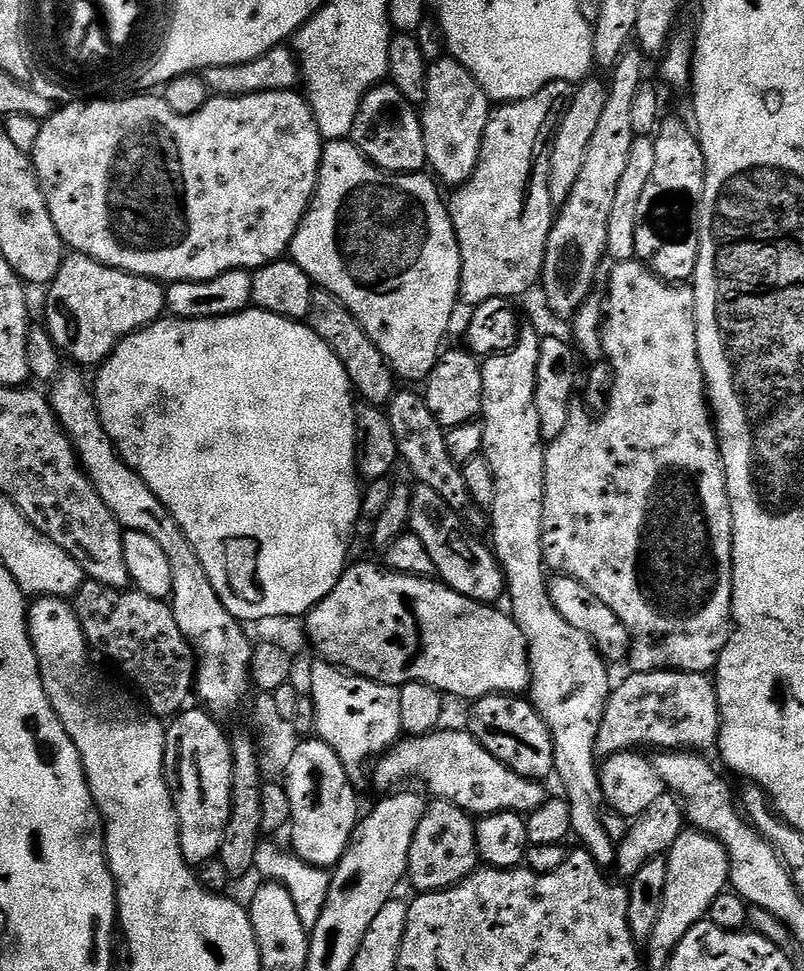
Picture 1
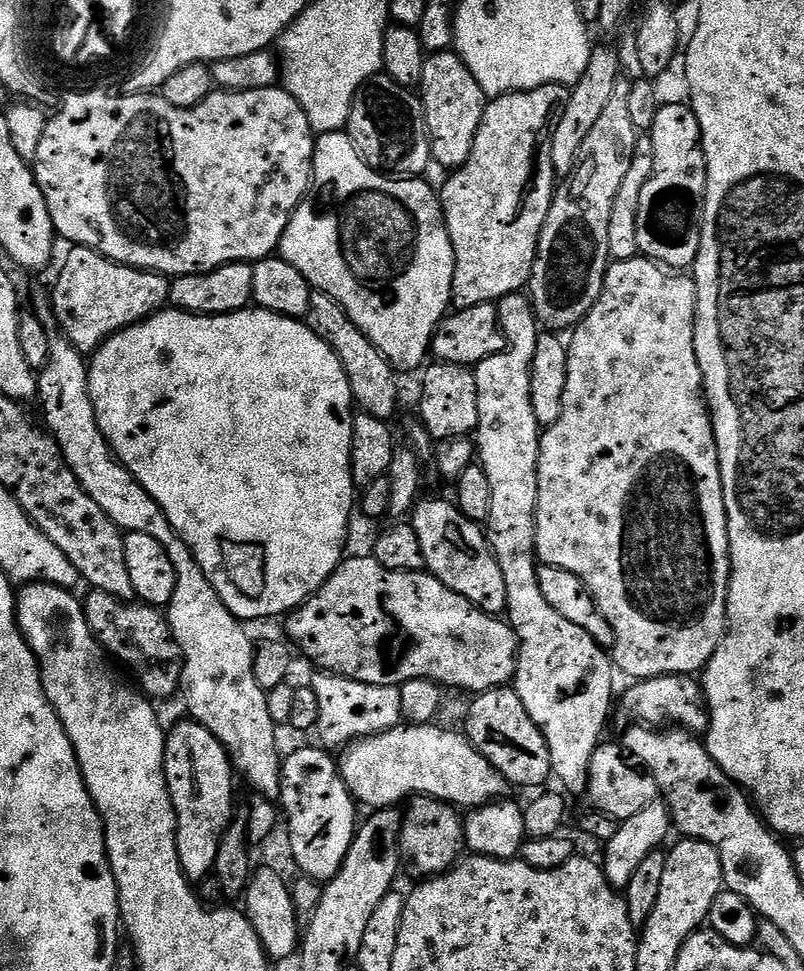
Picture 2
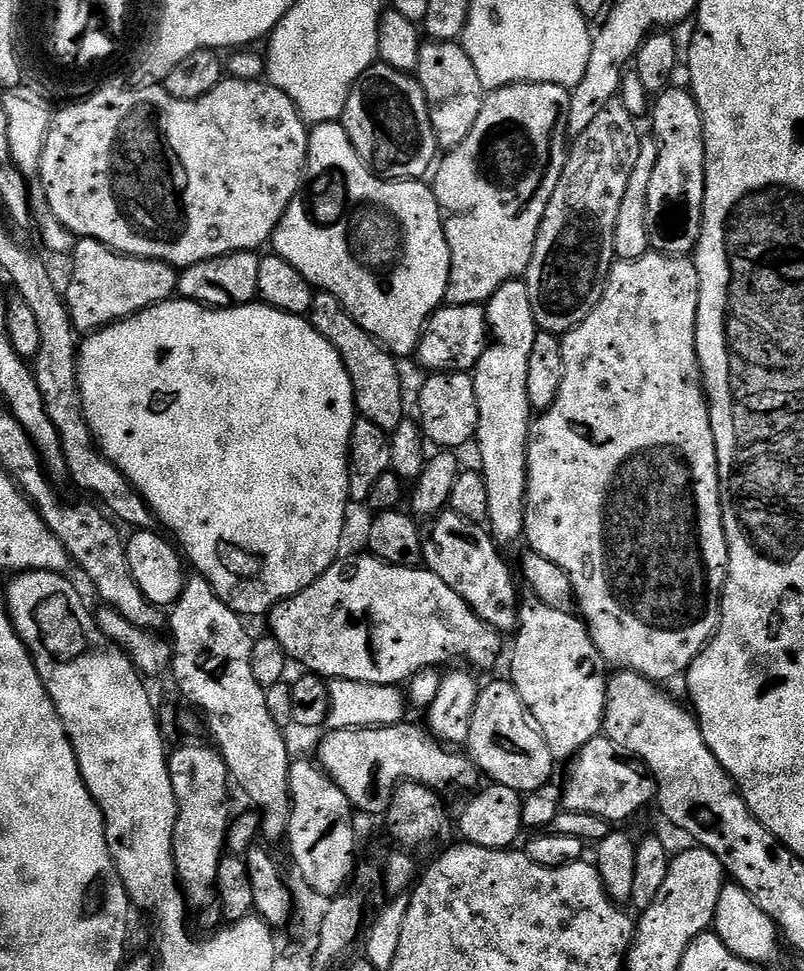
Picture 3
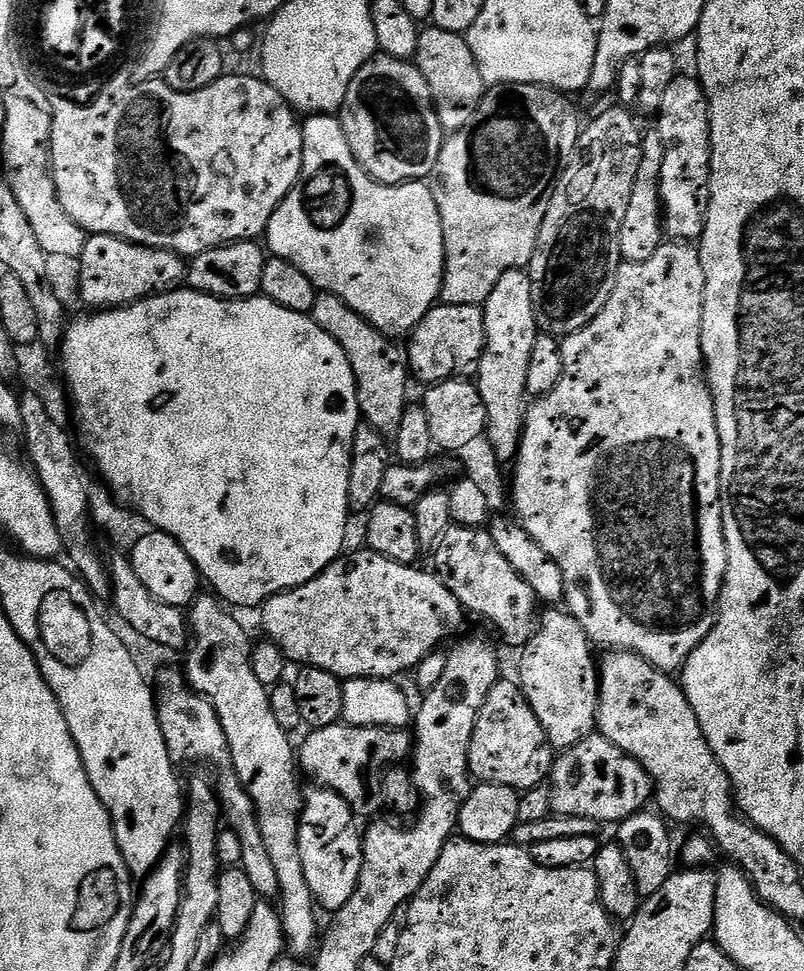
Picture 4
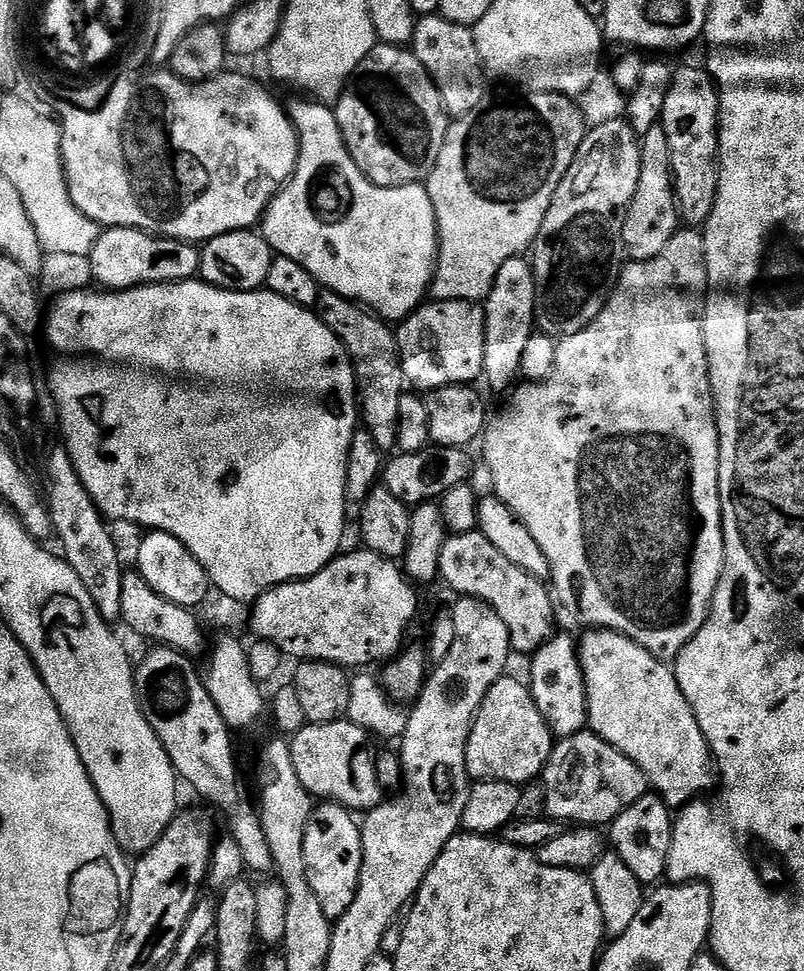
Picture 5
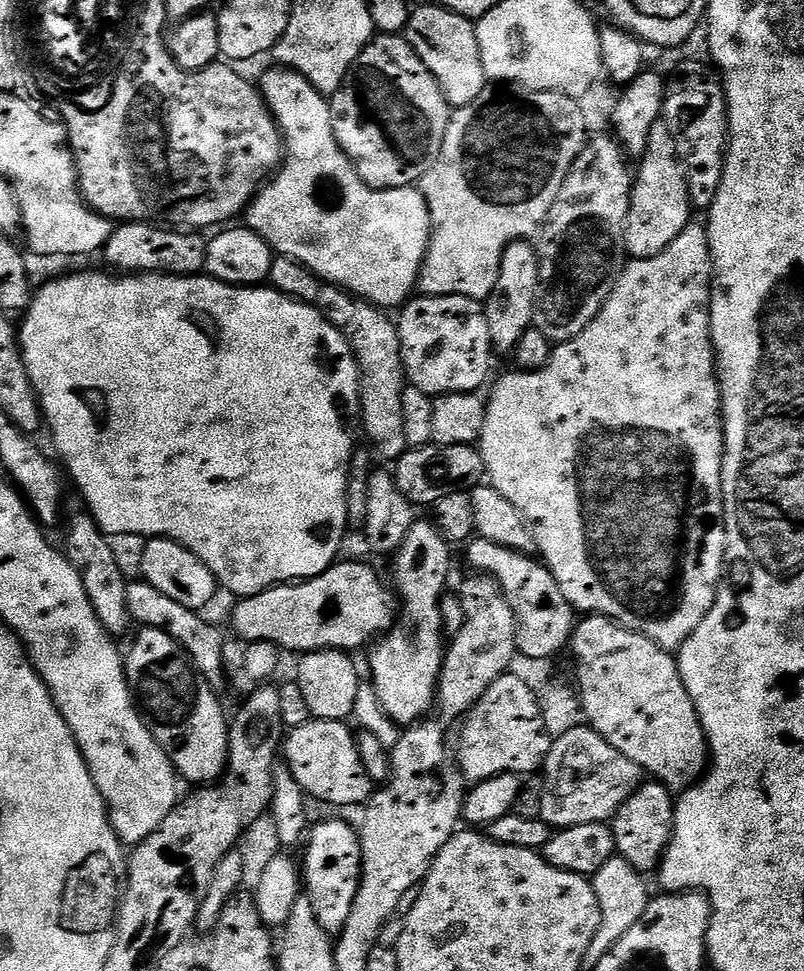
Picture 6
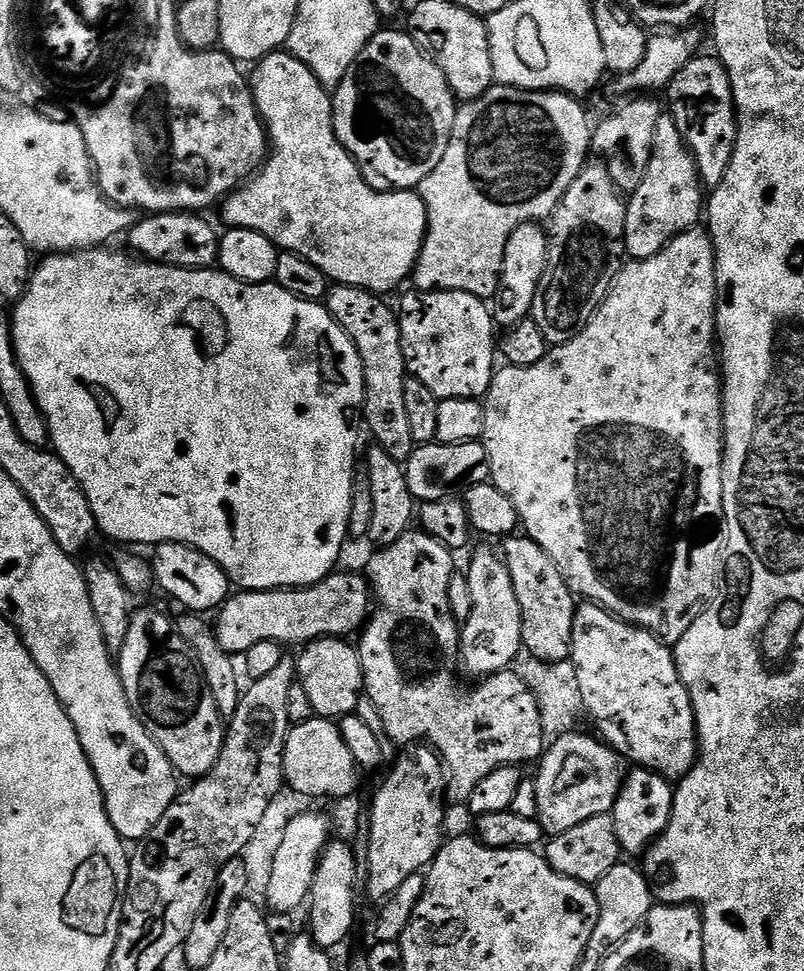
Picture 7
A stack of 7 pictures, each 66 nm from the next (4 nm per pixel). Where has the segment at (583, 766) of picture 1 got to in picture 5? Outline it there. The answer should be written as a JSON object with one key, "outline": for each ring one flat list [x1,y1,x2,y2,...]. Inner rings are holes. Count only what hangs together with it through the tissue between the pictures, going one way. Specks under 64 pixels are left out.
{"outline":[[524,256,510,258,510,262,506,262,502,270,498,270,498,278,494,278,494,286,482,307,486,330,483,379,488,380,494,391,507,393,517,383,522,354,525,353,526,344,530,342,536,328,536,279,531,263],[554,634,547,642,532,653,532,697,545,722,556,738,577,736,585,731,588,723,588,687,584,684,584,671,580,665,580,649,575,639]]}

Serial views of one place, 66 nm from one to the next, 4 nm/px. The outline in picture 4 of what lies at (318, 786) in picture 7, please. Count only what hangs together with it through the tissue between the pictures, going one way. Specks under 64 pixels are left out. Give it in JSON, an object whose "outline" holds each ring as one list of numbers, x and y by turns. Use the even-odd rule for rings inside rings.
{"outline":[[339,722,307,734,309,736,305,738,304,745,298,748,298,764,303,775,308,775,319,787,340,795,360,818,372,816,384,808,384,773,393,766,403,765,414,751,414,736,408,730,356,728]]}

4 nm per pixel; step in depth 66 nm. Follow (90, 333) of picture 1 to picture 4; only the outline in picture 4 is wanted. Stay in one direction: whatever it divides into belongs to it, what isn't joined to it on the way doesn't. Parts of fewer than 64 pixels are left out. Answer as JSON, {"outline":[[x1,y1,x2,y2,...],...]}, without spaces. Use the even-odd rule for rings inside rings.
{"outline":[[110,234,89,235,84,243,82,254,78,257,80,264,80,300,88,310,107,310,109,308,124,308,147,296,157,296,159,292,172,292,181,287,188,279,189,261,183,256,174,254,170,250,151,248,123,240]]}

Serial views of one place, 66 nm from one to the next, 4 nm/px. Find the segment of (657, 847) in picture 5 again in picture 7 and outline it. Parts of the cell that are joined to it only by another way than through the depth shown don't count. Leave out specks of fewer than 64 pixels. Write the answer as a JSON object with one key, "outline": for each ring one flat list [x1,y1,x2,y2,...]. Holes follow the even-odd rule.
{"outline":[[633,767,624,777,618,798,610,813,610,827,618,834,621,853,628,852,632,858,643,857,644,853,666,830,674,806,676,790,673,781,648,768]]}

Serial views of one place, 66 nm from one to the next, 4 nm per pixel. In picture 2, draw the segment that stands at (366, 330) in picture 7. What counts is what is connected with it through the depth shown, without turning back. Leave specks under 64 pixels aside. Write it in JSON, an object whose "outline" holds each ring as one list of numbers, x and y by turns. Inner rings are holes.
{"outline":[[313,291,306,323,309,330,318,334,322,342,326,342,336,351,336,356,346,370,355,407,379,420,391,421,396,407,400,404,397,369,373,346,370,338,366,338,366,334,362,334,362,330,358,330,358,326,350,322,346,310,342,310,342,306,338,306,338,302,334,302,334,298,330,298,324,292]]}

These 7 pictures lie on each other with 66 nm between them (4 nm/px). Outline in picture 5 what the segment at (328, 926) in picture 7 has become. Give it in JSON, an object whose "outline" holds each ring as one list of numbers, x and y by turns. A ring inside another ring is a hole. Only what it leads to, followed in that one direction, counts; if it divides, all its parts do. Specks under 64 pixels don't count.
{"outline":[[324,802,317,805,306,830,303,853,306,854,306,872,311,890,328,920,337,921,350,908,357,894,361,874,362,842,360,824,351,811,338,804]]}

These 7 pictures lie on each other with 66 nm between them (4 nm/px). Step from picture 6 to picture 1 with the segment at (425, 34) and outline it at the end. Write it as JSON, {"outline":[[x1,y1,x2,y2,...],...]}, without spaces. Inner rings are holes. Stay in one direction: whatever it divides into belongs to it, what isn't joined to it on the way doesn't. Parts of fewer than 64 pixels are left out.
{"outline":[[433,60,428,66,428,89,419,113,426,142,426,164,436,171,435,179,441,185,459,186,466,183,480,160,483,132,490,113,487,94,457,60]]}

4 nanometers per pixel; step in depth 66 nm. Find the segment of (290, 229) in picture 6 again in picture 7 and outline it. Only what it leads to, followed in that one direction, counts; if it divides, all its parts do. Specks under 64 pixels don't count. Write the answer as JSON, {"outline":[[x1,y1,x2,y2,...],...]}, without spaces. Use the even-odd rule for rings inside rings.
{"outline":[[287,50,274,51,259,61,253,68,256,69,253,70,252,76,250,72,252,97,256,103,256,109,260,111,260,118,264,122,264,131,268,137,270,151,267,153,259,171,247,182,241,184,235,192,231,192,227,200,223,201,222,209,224,208,225,225,228,228,254,230,258,234,270,238,270,242,274,242,277,248,298,254,302,258,306,258,306,262,314,262,314,266,318,266,318,270,322,270,322,274,326,274,329,281,345,284,346,286,358,286,359,288,365,288,367,292,377,294,389,294,388,292,394,291,403,280,405,283,411,277,412,267,415,266,418,254,422,250,422,242,428,229,426,206,422,202,422,198,412,190,376,192,364,181,355,160,352,159,352,155,344,149,342,142,336,137,336,131,332,125,332,96,329,89,321,84,320,79,305,64,298,58,294,58,291,52]]}

